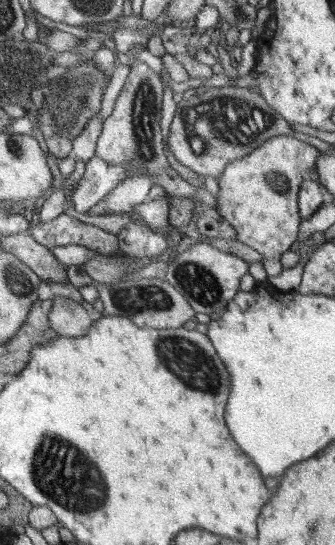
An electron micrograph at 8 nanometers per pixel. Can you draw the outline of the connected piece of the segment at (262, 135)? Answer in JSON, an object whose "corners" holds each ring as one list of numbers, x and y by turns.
{"corners":[[237,86,209,88,199,96,193,95,189,99,176,103,168,144,175,159,181,165,189,167,201,178,207,175,207,177,219,179,231,162,249,155,269,138,291,135,291,130,290,123,278,111,275,111,258,92]]}

